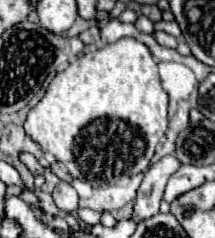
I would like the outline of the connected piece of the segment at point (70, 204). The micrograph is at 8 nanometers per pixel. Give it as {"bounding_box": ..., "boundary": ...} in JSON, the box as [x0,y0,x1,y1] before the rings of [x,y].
{"bounding_box":[52,181,78,213],"boundary":[[[60,181],[54,187],[52,197],[54,197],[54,203],[58,205],[58,209],[62,209],[66,213],[74,213],[78,209],[78,193],[76,193],[76,189],[70,183]]]}

